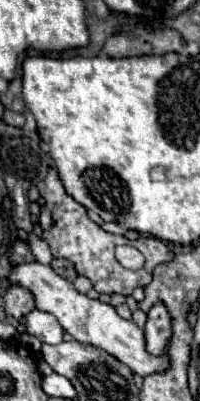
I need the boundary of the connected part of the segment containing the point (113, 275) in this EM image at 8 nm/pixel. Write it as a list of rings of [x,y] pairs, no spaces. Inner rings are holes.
[[[56,169],[48,171],[46,179],[40,181],[38,191],[44,197],[46,207],[52,211],[52,227],[48,231],[44,231],[42,239],[48,241],[54,257],[66,257],[66,259],[70,259],[74,263],[78,275],[88,277],[98,293],[108,293],[108,295],[120,293],[120,295],[126,297],[126,295],[132,293],[134,287],[138,287],[138,285],[146,287],[152,281],[152,271],[154,271],[156,265],[172,261],[172,257],[174,257],[172,251],[160,239],[156,239],[156,237],[138,237],[136,241],[128,241],[126,237],[102,231],[92,219],[88,219],[86,209],[78,201],[74,201],[74,197],[70,197],[66,193],[66,189],[64,189],[64,185],[62,185]],[[118,245],[134,245],[146,257],[144,267],[138,269],[138,271],[124,269],[116,261],[116,257],[114,257],[114,249]]]

